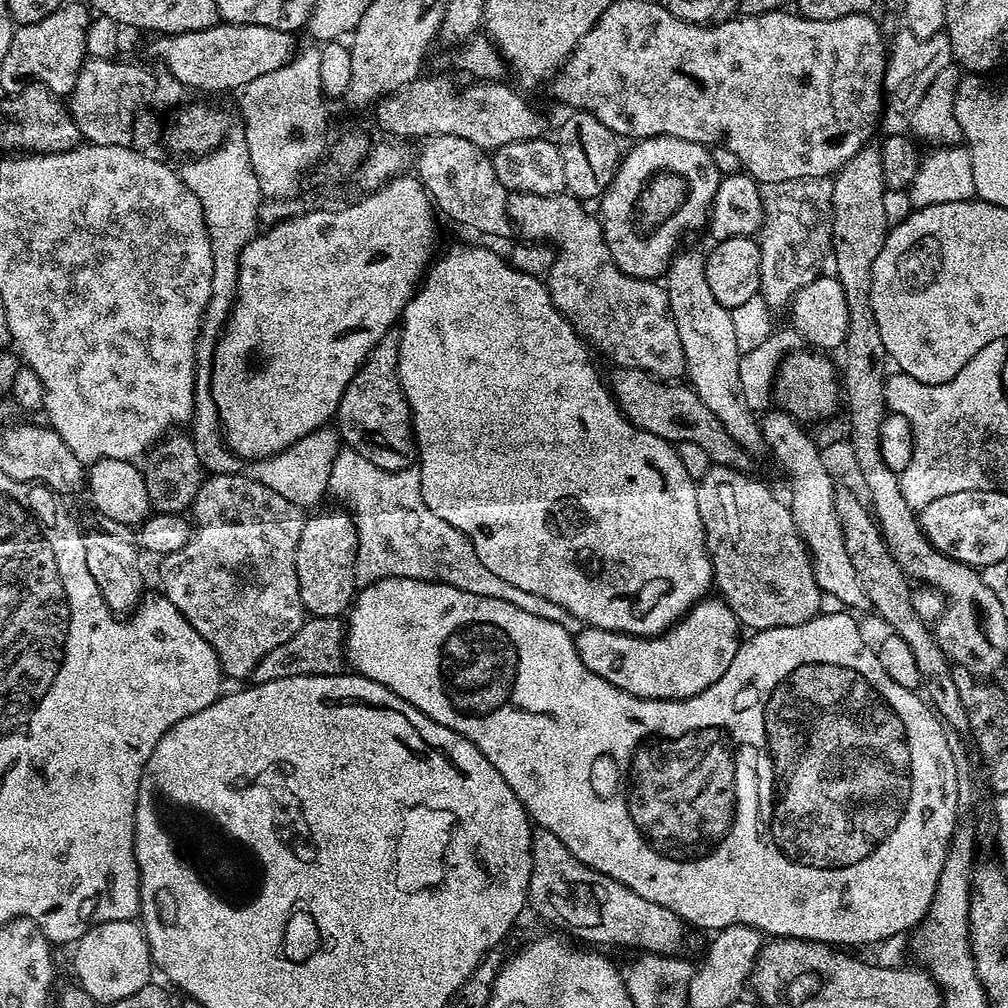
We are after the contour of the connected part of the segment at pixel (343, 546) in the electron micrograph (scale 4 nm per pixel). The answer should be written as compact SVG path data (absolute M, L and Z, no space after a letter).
M347 511L320 512L309 515L298 542L298 590L302 594L305 613L312 616L343 617L352 607L358 591L356 555L360 549L356 521Z

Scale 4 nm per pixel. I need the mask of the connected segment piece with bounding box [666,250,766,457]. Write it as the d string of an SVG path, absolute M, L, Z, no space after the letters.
M677 251L672 264L668 267L666 287L670 298L670 310L678 326L678 338L682 338L682 354L686 354L687 383L695 390L696 397L713 412L714 418L718 418L718 422L726 426L728 436L734 442L738 442L738 446L744 449L749 457L765 455L766 445L764 436L760 432L760 420L757 413L746 404L746 397L742 390L739 373L739 360L742 353L738 348L737 339L734 338L730 309L722 306L722 302L718 302L718 298L714 298L714 293L710 291L710 286L706 282L705 253L684 251Z

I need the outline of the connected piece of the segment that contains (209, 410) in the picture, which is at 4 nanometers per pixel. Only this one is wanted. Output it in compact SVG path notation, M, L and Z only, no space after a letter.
M229 131L226 139L214 151L185 160L188 161L179 165L178 171L198 202L202 202L212 239L210 250L214 256L214 278L210 282L212 297L200 323L200 336L196 339L196 410L190 421L190 432L200 450L200 463L205 469L220 474L231 469L228 467L234 461L234 456L223 443L216 444L216 436L218 440L222 425L212 397L212 354L232 313L232 303L236 301L240 255L258 232L256 223L260 220L262 197L258 178L254 178L254 166L250 166L250 150L246 150L243 131Z

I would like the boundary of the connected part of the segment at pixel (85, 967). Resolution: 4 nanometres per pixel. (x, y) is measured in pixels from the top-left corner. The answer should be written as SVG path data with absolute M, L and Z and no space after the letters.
M136 920L102 922L76 941L74 951L72 964L76 967L75 983L84 988L97 1005L111 1006L118 1002L118 998L130 998L134 990L142 990L142 986L153 979L154 965L148 939Z

